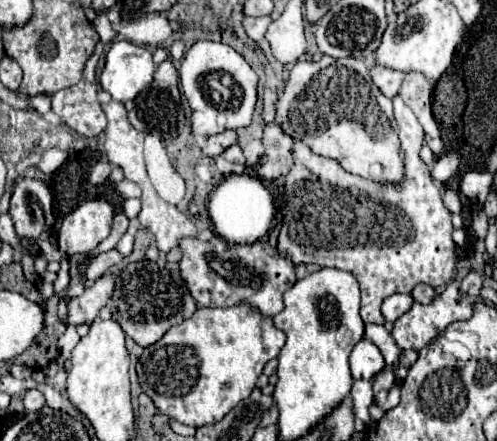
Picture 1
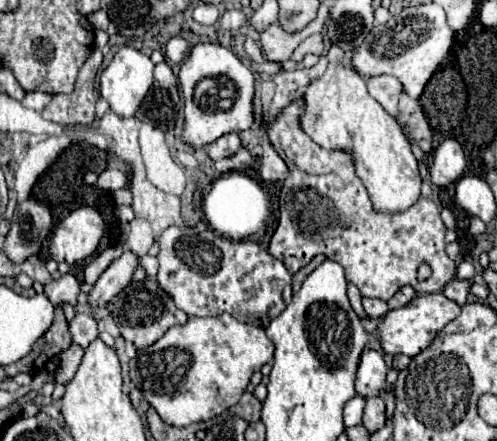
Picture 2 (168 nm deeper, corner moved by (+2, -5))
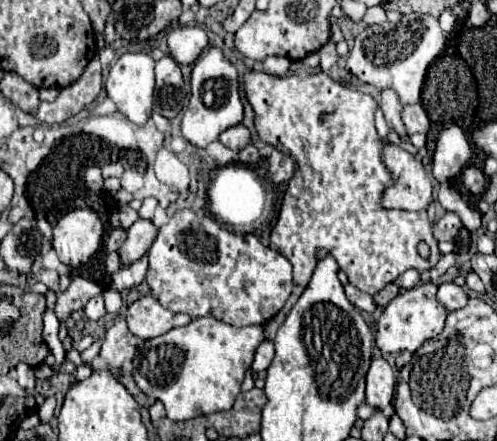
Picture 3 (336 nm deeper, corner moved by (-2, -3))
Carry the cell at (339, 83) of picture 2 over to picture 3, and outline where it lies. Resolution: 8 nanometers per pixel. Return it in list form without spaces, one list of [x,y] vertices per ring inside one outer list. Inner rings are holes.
[[[396,144],[384,146],[384,164],[396,178],[396,184],[384,192],[384,208],[426,210],[432,204],[432,182],[414,154]]]

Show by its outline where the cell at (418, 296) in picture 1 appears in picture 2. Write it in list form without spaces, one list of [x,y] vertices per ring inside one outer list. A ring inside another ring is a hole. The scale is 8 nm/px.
[[[404,286],[400,292],[396,292],[396,296],[392,296],[392,300],[388,300],[390,308],[402,308],[406,304],[410,304],[416,296],[416,290],[412,286]]]

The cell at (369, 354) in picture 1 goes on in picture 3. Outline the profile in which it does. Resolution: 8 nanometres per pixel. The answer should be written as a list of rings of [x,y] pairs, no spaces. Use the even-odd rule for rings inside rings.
[[[374,358],[366,374],[366,404],[384,410],[392,402],[396,376],[384,358]]]

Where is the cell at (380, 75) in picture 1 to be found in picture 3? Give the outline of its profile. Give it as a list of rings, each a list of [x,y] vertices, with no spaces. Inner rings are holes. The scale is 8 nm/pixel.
[[[384,90],[384,94],[380,94],[380,108],[384,112],[388,128],[394,130],[398,136],[406,136],[406,128],[404,128],[404,124],[400,120],[402,104],[396,98],[396,94],[392,94],[392,90]]]

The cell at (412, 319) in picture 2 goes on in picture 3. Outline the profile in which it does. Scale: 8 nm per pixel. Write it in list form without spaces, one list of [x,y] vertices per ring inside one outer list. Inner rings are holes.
[[[432,282],[418,284],[390,300],[390,304],[384,308],[376,324],[376,346],[382,354],[392,354],[400,350],[416,352],[422,346],[422,342],[426,342],[428,338],[436,338],[440,334],[448,312],[436,300],[436,290],[438,286]]]

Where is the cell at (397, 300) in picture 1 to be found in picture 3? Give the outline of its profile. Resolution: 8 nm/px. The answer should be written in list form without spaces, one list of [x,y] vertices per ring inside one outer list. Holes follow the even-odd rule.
[[[344,284],[344,294],[346,298],[360,310],[366,310],[366,312],[372,312],[376,306],[372,302],[372,296],[370,294],[364,294],[362,290],[356,290],[352,284]]]

